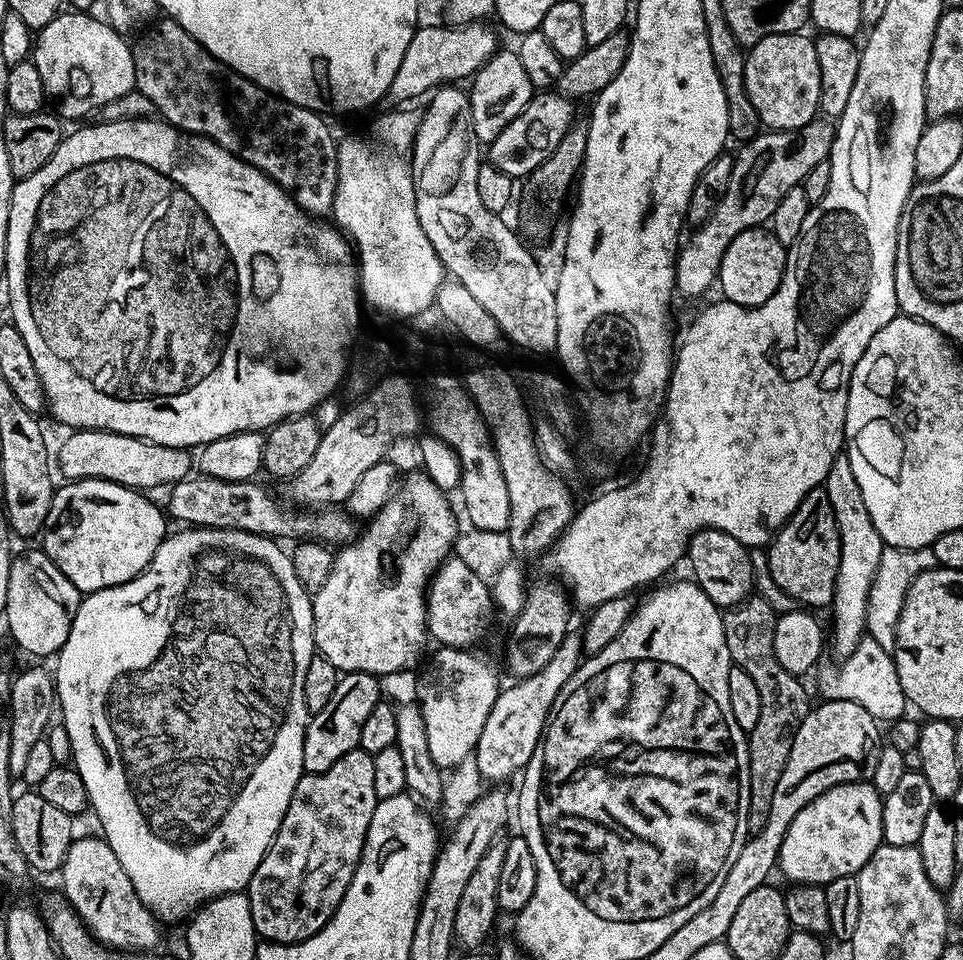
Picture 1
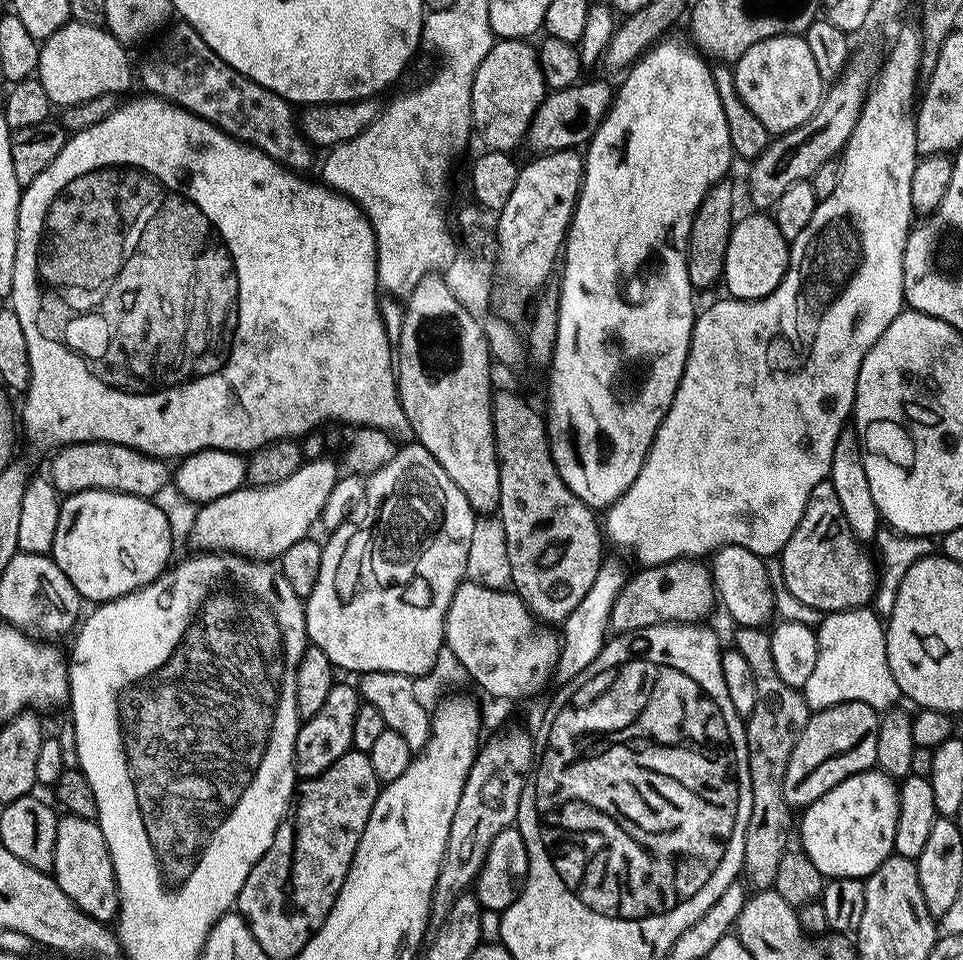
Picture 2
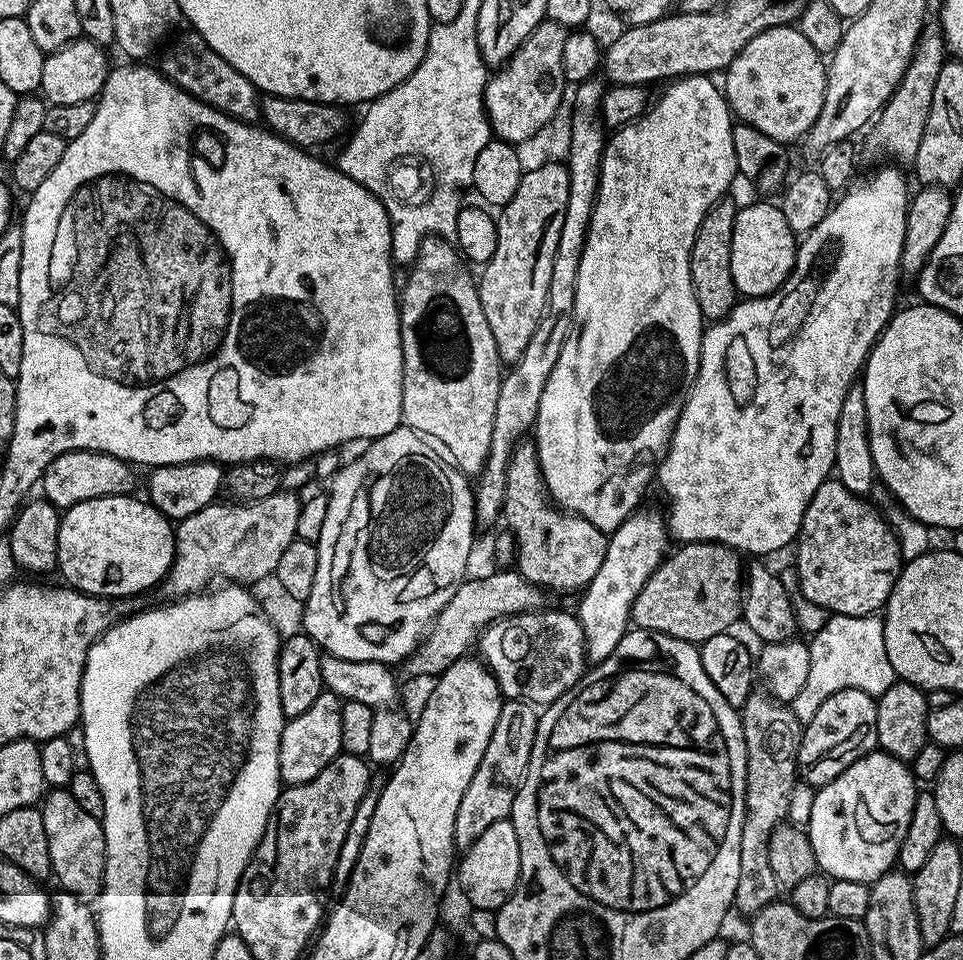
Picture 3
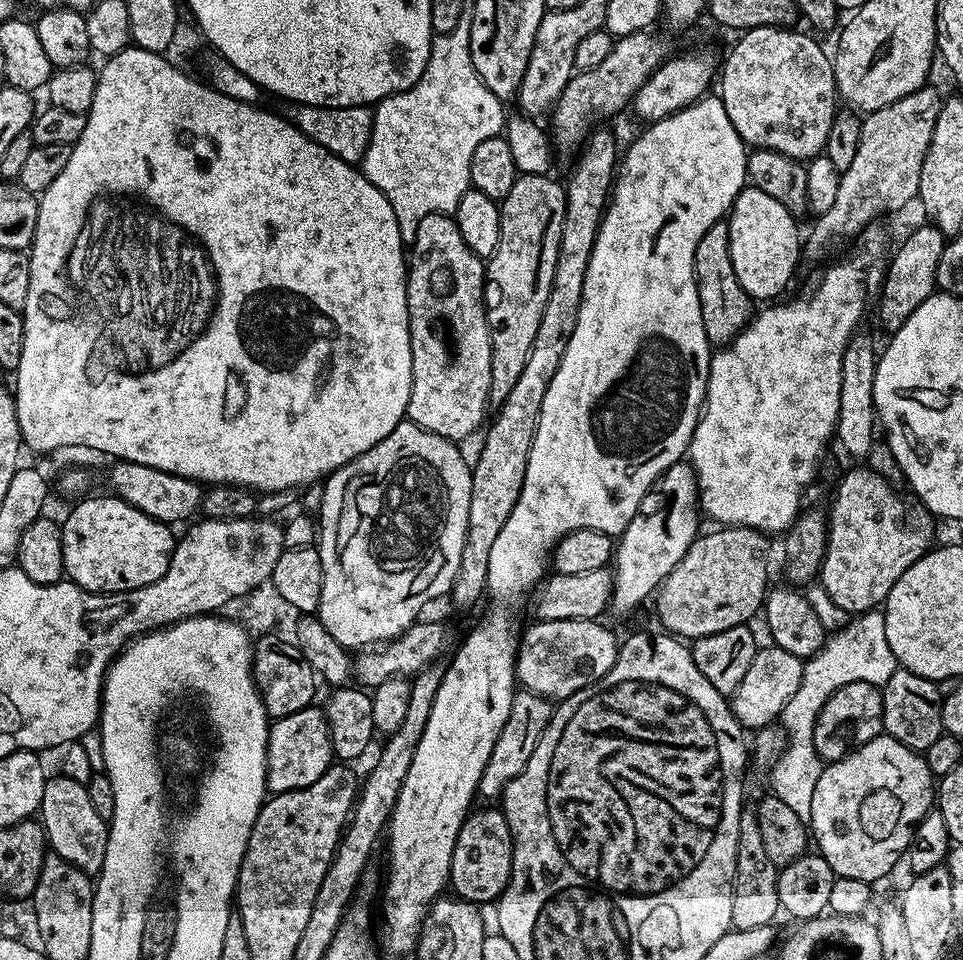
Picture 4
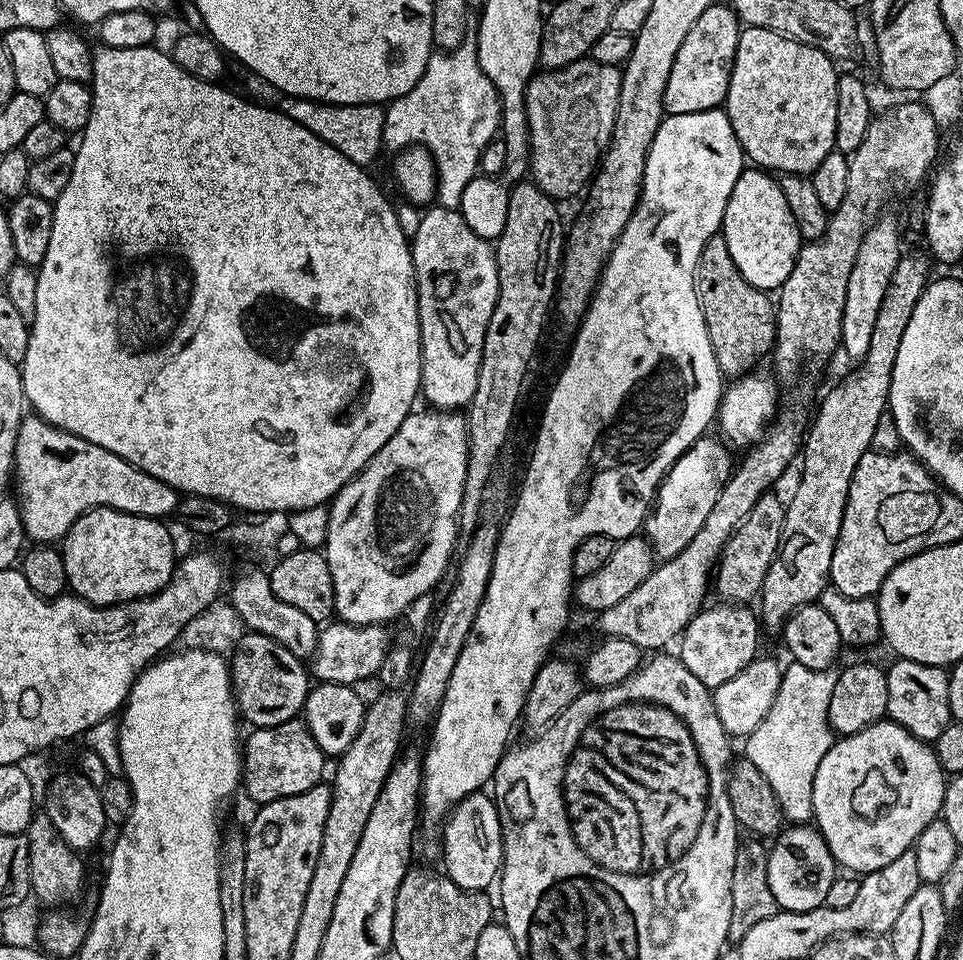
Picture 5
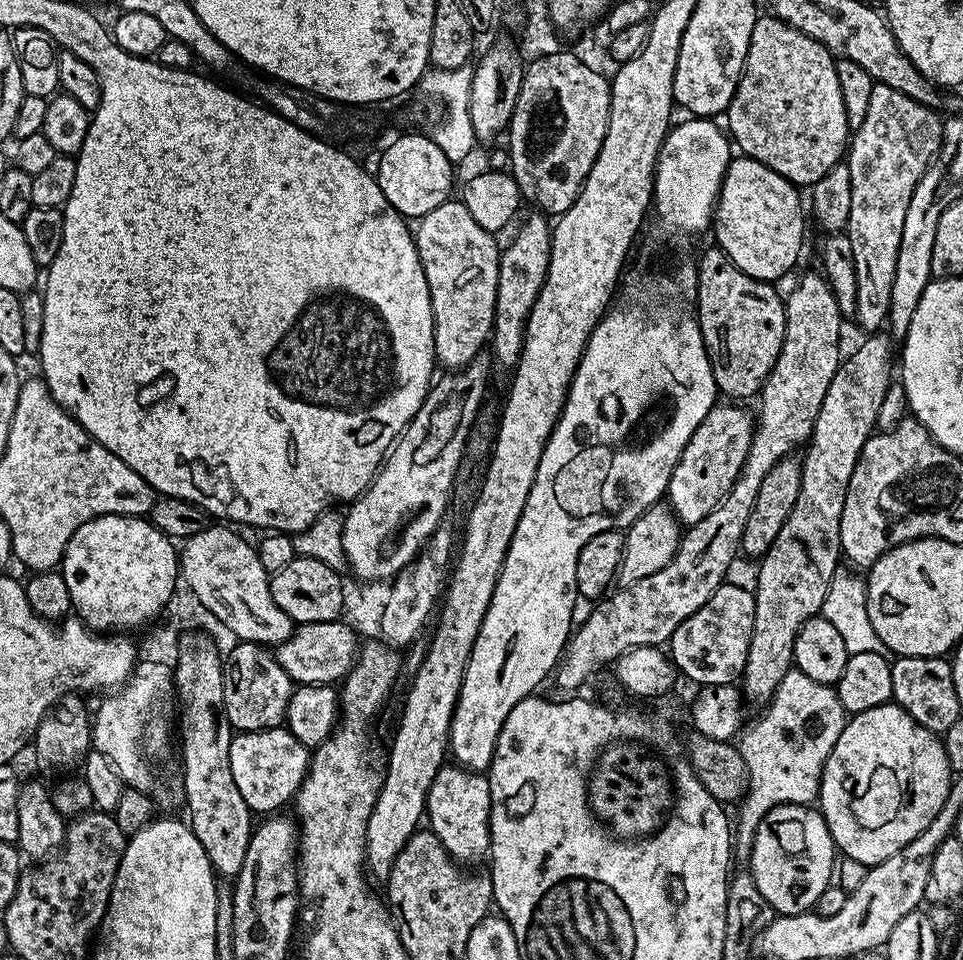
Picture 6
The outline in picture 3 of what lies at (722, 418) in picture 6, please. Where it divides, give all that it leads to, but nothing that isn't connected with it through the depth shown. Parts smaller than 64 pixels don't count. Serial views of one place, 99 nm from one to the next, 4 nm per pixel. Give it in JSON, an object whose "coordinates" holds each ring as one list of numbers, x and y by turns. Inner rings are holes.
{"coordinates":[[644,511,633,512,624,519,622,526,610,533,602,567,579,597,578,619,584,631,584,650,593,665,610,658,618,642,622,642,624,635,629,632,632,607,634,598,638,598,638,590,646,586,646,578,650,578,650,574,658,570,658,566,670,552,670,533,665,513]]}

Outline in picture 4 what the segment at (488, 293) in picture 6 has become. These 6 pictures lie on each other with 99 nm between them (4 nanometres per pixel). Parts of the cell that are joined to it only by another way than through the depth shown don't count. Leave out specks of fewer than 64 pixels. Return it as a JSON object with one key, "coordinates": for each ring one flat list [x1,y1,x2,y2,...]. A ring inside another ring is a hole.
{"coordinates":[[435,212,426,214,422,222,418,222,418,230,410,241,410,263,408,264,408,313,410,314,410,346,412,347,412,385,410,386,410,402,406,413,407,419,422,426,426,430,445,436,447,440,461,442,480,423,483,425,484,411,490,408,488,391,490,390,490,330,488,329,488,309,484,306,484,282,486,279,486,264,481,257,476,256,474,250,466,244,455,219,451,215]]}

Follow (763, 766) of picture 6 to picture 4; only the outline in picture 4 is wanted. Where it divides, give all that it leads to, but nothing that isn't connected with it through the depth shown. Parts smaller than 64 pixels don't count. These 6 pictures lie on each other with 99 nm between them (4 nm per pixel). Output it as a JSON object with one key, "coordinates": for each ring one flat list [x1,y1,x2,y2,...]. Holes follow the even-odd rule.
{"coordinates":[[880,610,853,615,844,627,835,629,825,639,824,645,814,655,804,660,798,690,794,690,790,702,786,702,784,711,778,717,786,737,784,751,770,769,771,791,782,798,782,802,786,802,786,806,790,806,798,818,805,822,811,821,810,806,814,802,814,786,818,786,818,778,824,769,814,746,814,726,822,706,838,689,850,682,870,682,882,686,895,674,897,667,890,642,886,642,886,622]]}

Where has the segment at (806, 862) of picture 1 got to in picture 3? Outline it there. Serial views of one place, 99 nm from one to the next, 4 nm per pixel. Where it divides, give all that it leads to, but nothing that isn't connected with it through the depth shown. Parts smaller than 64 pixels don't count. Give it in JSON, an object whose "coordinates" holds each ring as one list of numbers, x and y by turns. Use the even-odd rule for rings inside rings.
{"coordinates":[[868,752,858,758,858,762,842,770,842,774,834,778,834,782,815,789,815,794,814,810,810,810,810,822,806,825,806,831,814,850,817,869,825,877,871,885,879,876,893,871,918,795,918,781,905,761,894,758,889,752]]}

